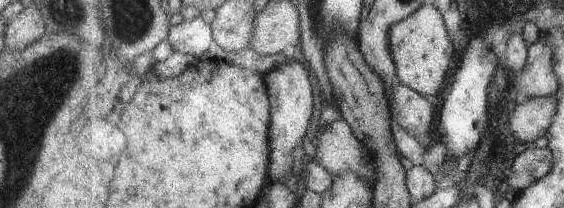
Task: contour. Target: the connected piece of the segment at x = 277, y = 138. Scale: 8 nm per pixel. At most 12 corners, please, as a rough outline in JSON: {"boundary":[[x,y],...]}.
{"boundary":[[295,59],[264,77],[271,102],[269,183],[290,172],[309,131],[313,85]]}

